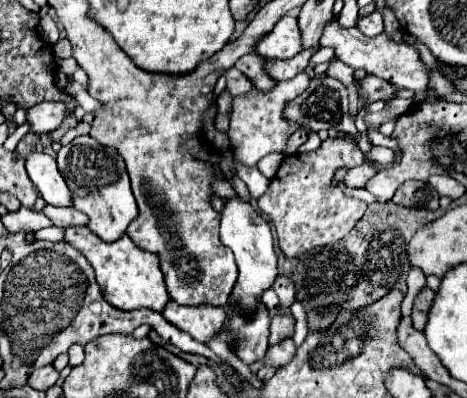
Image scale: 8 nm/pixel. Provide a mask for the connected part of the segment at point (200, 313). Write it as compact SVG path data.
M175 301L167 303L163 317L181 331L189 333L199 343L209 343L211 339L215 339L223 331L223 325L227 321L223 307L183 307Z

